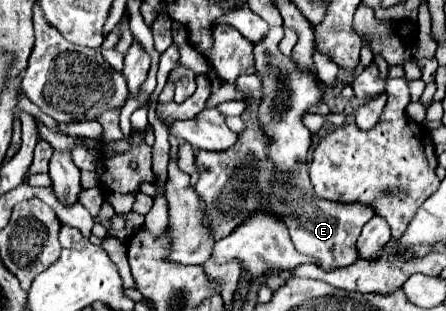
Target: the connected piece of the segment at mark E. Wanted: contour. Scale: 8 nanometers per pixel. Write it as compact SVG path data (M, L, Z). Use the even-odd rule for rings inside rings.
M241 76L237 80L237 88L249 94L247 110L243 120L247 130L239 134L239 140L233 148L225 152L205 152L197 150L197 168L201 172L195 192L199 200L203 200L205 226L211 230L215 240L229 236L251 212L267 210L275 214L287 226L291 234L293 246L307 256L321 260L321 268L333 270L341 266L353 264L359 254L355 242L361 234L361 228L375 216L375 208L369 204L335 204L313 194L307 162L299 164L299 172L295 176L287 176L287 172L271 172L271 164L267 164L267 136L263 136L263 128L259 128L257 108L259 100L259 78L257 76Z

